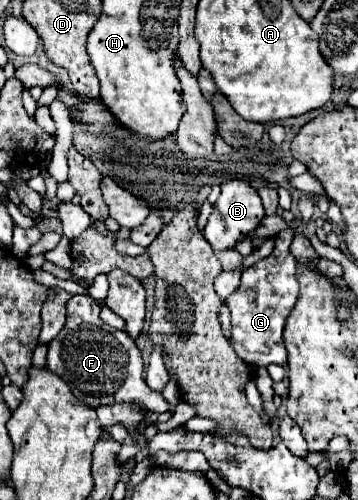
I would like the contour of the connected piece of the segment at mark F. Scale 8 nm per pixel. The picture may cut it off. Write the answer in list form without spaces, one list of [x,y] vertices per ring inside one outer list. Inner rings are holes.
[[[71,296],[67,302],[67,324],[47,346],[47,368],[63,378],[75,398],[91,408],[115,402],[139,402],[153,412],[169,410],[169,404],[159,392],[147,388],[143,380],[143,358],[133,338],[107,326],[101,318],[101,304],[89,296]]]

